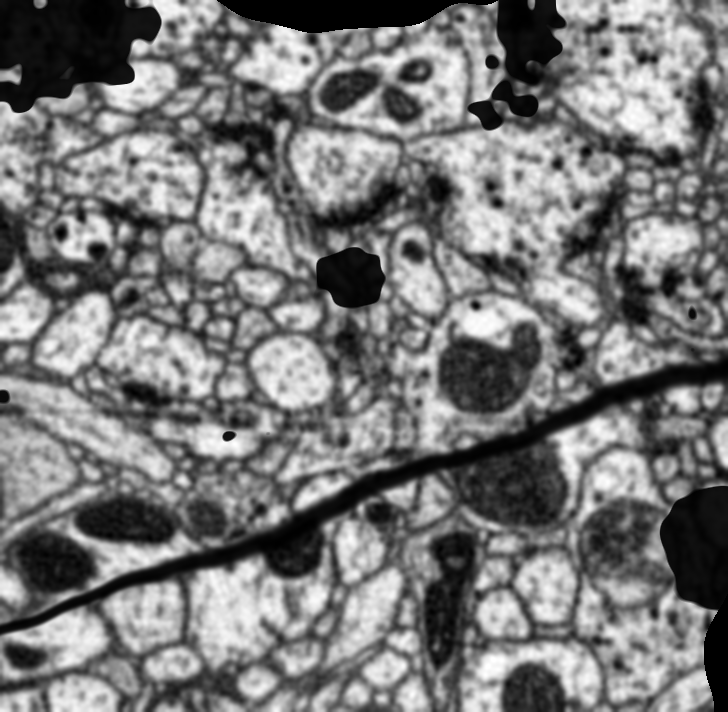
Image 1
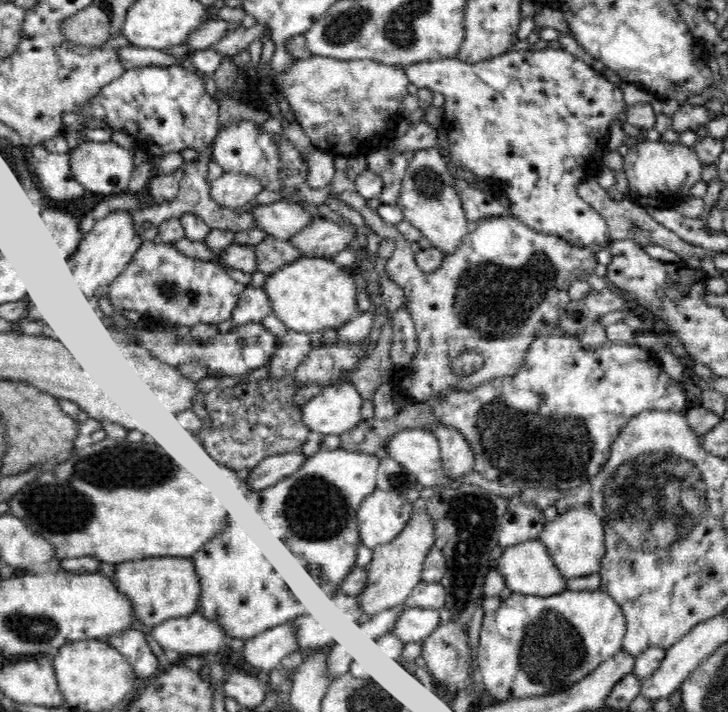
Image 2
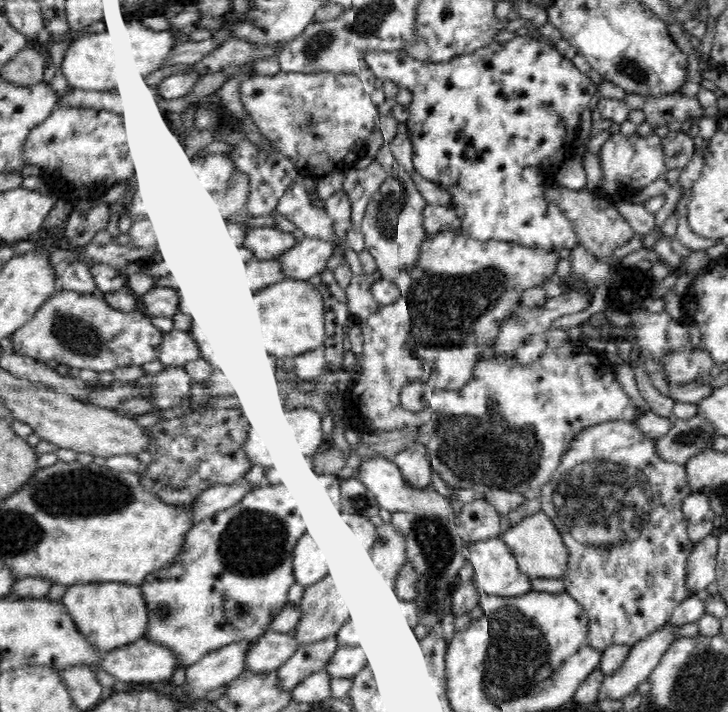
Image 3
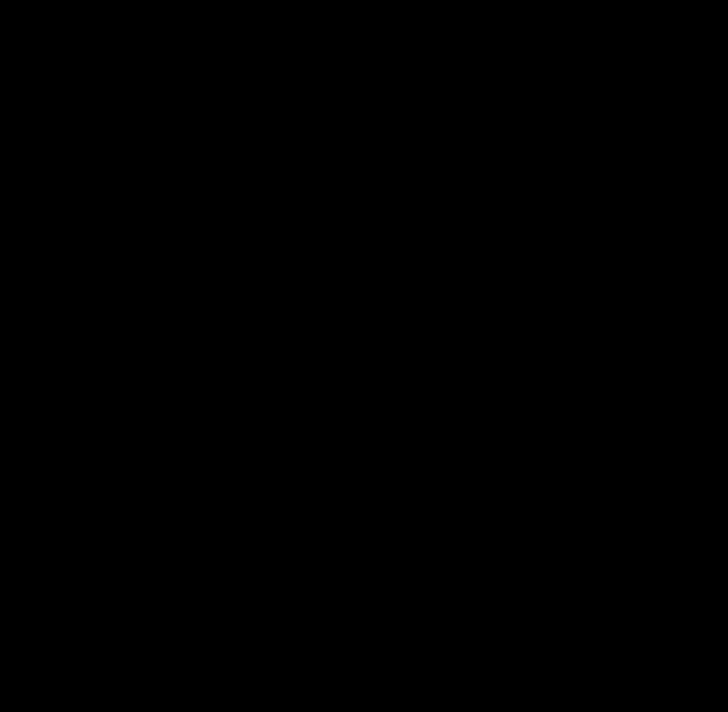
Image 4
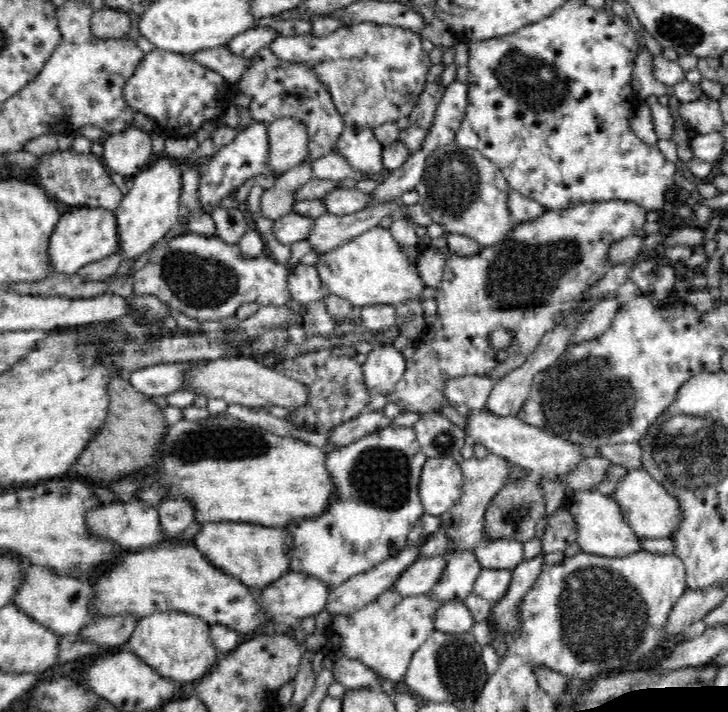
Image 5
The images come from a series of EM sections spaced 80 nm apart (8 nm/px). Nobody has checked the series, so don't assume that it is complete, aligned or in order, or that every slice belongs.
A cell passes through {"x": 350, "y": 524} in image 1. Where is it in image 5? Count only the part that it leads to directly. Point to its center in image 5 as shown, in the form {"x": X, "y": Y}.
{"x": 441, "y": 487}

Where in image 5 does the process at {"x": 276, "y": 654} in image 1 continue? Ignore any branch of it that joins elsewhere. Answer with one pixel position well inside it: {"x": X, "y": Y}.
{"x": 423, "y": 577}

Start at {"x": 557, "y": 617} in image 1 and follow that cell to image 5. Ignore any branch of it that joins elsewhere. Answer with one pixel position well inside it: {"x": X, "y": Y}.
{"x": 651, "y": 512}

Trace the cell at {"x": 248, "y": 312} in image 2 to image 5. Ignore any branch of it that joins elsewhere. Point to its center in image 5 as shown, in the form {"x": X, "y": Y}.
{"x": 305, "y": 285}

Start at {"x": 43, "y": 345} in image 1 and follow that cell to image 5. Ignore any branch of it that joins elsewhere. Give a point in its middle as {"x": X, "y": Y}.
{"x": 145, "y": 217}

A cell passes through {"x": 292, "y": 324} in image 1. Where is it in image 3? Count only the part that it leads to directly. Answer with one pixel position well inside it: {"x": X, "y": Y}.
{"x": 309, "y": 257}

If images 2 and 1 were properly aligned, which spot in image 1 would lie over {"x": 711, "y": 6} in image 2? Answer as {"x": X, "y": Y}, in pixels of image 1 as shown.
{"x": 715, "y": 77}

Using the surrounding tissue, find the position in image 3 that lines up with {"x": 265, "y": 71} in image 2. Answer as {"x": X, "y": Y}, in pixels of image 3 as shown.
{"x": 234, "y": 90}

